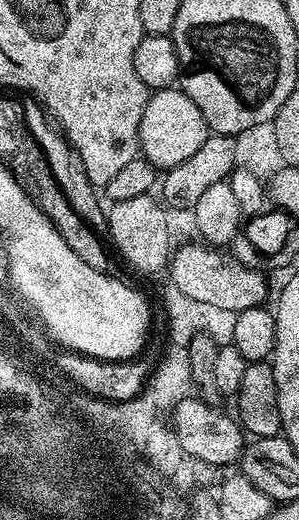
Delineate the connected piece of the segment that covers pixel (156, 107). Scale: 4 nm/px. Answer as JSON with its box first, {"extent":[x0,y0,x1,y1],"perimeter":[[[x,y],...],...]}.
{"extent":[138,87,207,170],"perimeter":[[[181,87],[159,88],[147,99],[144,106],[144,118],[140,118],[138,142],[141,155],[145,156],[148,162],[152,162],[155,168],[169,170],[180,166],[180,162],[192,158],[192,154],[196,154],[196,150],[204,146],[207,135],[206,119],[204,114],[200,114],[200,106],[196,106],[196,102],[192,102],[192,98],[188,98],[188,94],[182,91]]]}

